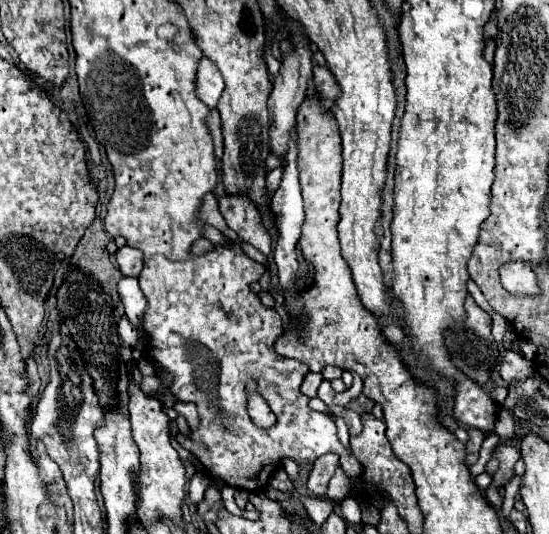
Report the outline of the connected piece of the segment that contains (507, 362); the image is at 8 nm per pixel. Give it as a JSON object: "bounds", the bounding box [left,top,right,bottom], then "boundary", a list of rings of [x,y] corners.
{"bounds":[501,352,531,382],"boundary":[[[505,352],[503,356],[503,364],[501,364],[501,378],[505,382],[515,382],[515,378],[527,378],[531,376],[531,364],[529,360],[525,360],[519,352]]]}

